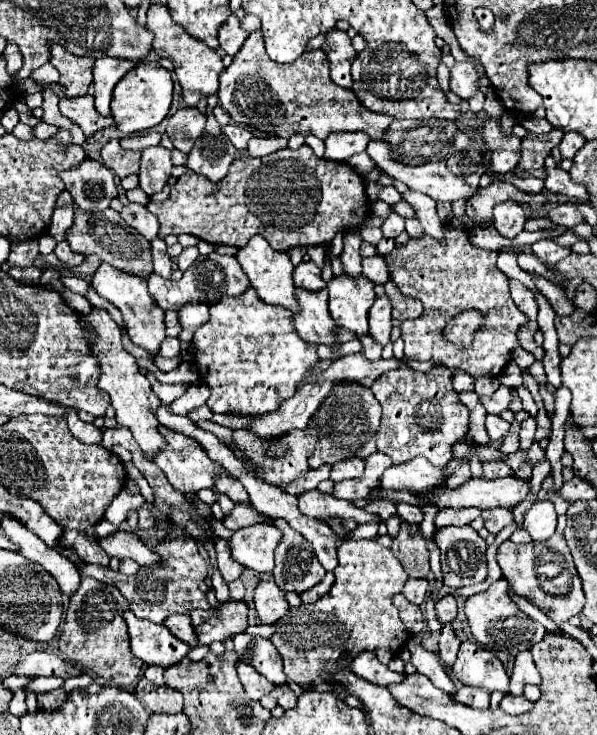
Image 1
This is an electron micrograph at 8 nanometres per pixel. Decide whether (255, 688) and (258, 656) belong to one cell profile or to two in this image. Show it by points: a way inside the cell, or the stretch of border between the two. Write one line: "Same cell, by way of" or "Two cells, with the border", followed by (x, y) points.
Two cells, with the border (242, 661), (253, 665), (253, 668), (256, 668), (259, 674), (274, 682), (276, 686)

